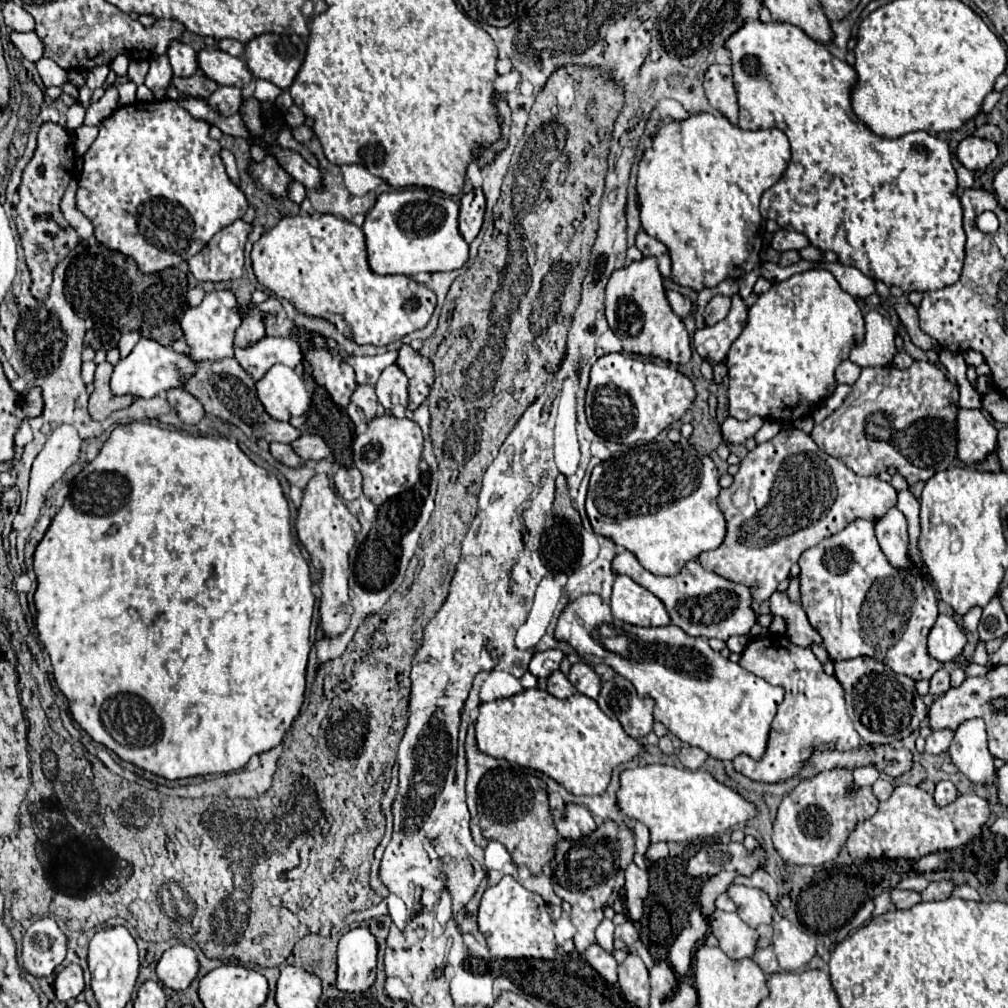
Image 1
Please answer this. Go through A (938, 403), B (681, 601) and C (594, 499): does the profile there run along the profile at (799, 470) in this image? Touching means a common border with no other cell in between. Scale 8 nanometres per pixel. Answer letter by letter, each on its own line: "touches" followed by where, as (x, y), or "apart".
A: touches (839, 459)
B: touches (726, 578)
C: touches (725, 526)

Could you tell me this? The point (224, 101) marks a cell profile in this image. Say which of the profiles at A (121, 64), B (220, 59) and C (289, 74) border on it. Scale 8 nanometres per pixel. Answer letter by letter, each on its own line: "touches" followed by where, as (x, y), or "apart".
A: apart
B: touches (232, 85)
C: apart

